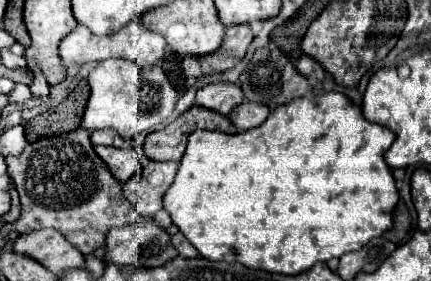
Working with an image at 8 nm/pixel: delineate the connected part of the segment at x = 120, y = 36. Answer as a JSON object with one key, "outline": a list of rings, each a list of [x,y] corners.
{"outline":[[[140,20],[128,22],[122,30],[114,32],[110,36],[96,36],[84,24],[78,24],[72,30],[72,34],[60,42],[60,56],[64,62],[72,62],[72,64],[102,62],[108,58],[124,58],[124,60],[134,62],[136,66],[150,66],[150,64],[156,64],[164,56],[164,46],[166,46],[166,40],[160,34],[146,30],[140,24]]]}

